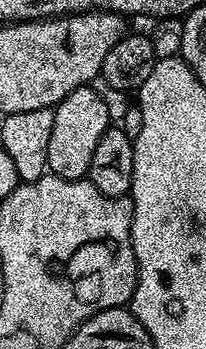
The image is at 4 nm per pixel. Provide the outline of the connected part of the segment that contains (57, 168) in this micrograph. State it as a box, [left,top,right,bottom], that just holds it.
[48,86,109,179]

